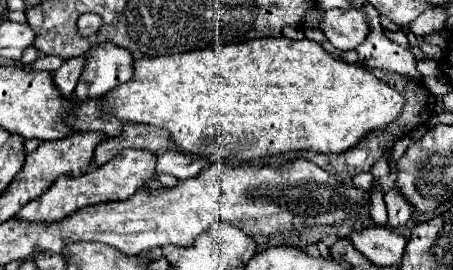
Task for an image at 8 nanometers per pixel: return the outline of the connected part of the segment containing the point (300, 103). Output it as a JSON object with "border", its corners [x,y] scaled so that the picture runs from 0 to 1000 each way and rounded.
{"border":[[[625,133],[294,222],[289,296],[223,356],[223,378],[223,415],[267,452],[285,444],[369,481],[395,563],[475,578],[488,593],[519,585],[528,600],[660,556],[748,570],[779,548],[779,533],[819,481],[868,452],[890,400],[890,356],[819,267],[740,222],[695,148],[669,141],[651,156]]]}

